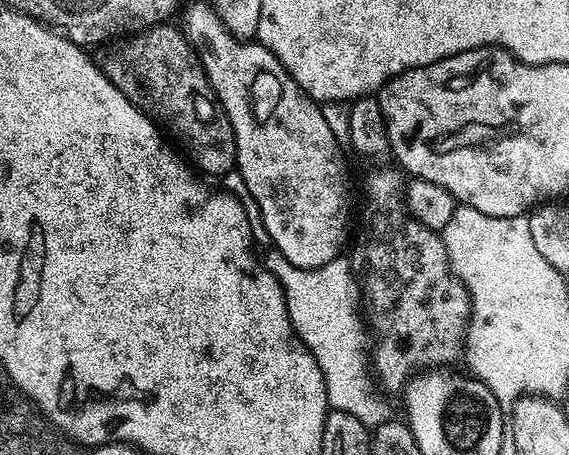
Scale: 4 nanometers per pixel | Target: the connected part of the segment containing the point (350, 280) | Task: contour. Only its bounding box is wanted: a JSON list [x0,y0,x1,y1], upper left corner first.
[265,248,388,428]

